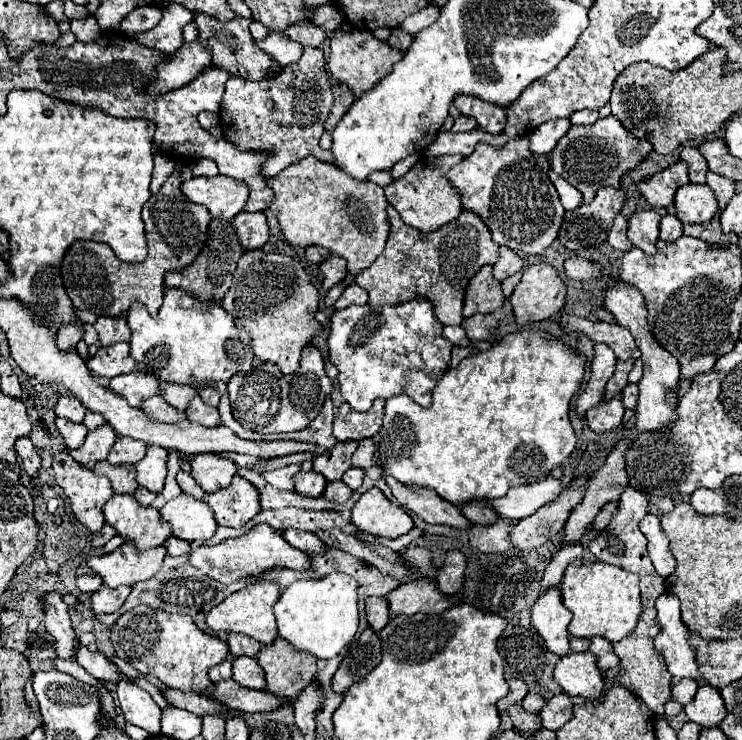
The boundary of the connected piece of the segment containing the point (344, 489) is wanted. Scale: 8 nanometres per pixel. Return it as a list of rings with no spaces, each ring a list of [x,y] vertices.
[[[330,482],[330,484],[326,484],[326,490],[324,490],[322,496],[324,496],[326,500],[344,504],[344,502],[352,496],[352,490],[350,490],[344,482]]]

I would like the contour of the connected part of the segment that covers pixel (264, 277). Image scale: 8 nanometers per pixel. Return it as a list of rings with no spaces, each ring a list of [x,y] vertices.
[[[244,252],[234,270],[234,284],[222,300],[222,308],[234,318],[234,324],[252,336],[252,348],[262,362],[272,362],[282,374],[294,374],[300,368],[300,354],[310,344],[322,324],[314,318],[320,294],[304,272],[298,258],[276,252]]]

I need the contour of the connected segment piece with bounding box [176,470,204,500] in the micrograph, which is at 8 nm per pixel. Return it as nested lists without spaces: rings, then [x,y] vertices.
[[[178,472],[178,476],[176,476],[176,480],[178,480],[178,484],[180,484],[180,488],[182,488],[182,492],[184,494],[190,494],[190,496],[194,496],[196,500],[202,500],[204,498],[204,492],[202,492],[202,488],[196,484],[196,480],[188,474],[188,472]]]

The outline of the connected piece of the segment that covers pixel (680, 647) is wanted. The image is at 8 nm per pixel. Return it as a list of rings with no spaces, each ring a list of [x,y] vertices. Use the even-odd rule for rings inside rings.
[[[664,592],[656,600],[656,616],[662,628],[654,638],[654,646],[664,658],[668,672],[674,678],[692,678],[700,682],[702,676],[698,672],[694,648],[690,646],[690,630],[682,624],[678,600]]]

